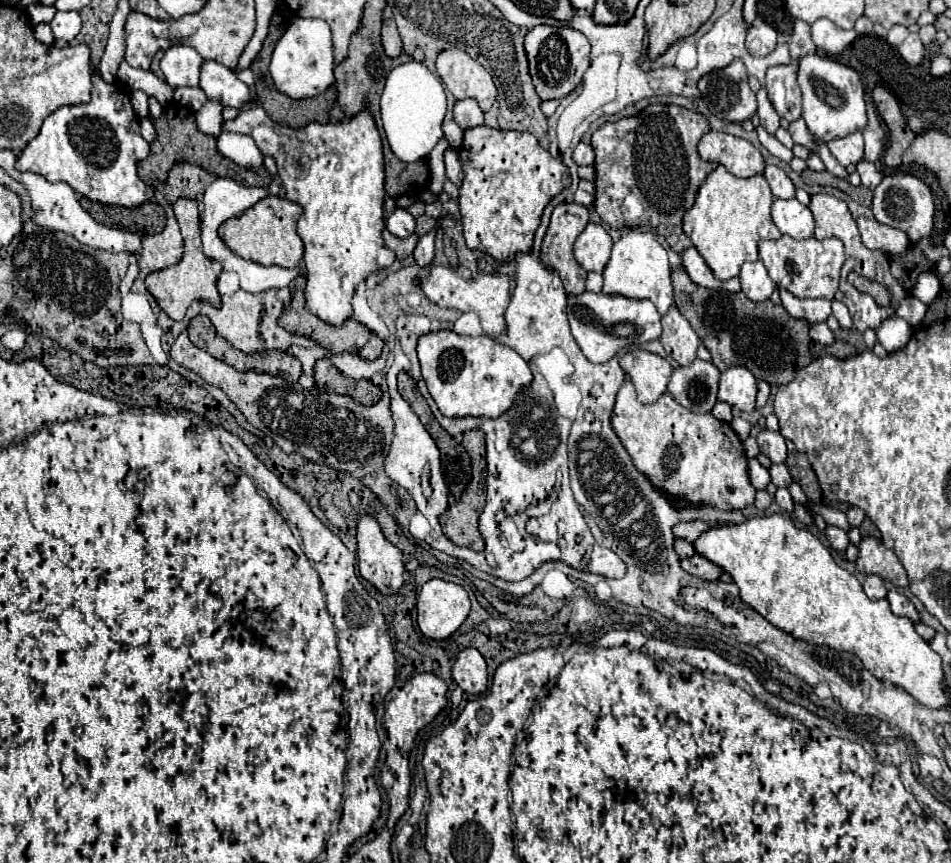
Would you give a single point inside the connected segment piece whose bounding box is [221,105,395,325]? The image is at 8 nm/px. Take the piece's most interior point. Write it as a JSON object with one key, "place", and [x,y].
{"place":[335,172]}

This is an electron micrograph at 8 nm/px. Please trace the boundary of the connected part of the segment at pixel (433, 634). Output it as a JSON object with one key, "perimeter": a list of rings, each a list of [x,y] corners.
{"perimeter":[[[431,579],[417,597],[417,623],[425,637],[441,641],[463,625],[469,609],[469,595],[461,585]]]}

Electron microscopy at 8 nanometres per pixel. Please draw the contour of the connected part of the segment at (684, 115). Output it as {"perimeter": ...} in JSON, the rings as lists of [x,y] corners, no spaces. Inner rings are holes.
{"perimeter":[[[649,105],[647,109],[643,109],[639,115],[629,117],[629,119],[619,119],[615,123],[605,123],[601,125],[593,137],[591,137],[591,147],[595,153],[594,167],[596,170],[595,178],[595,211],[599,213],[599,217],[613,229],[623,229],[623,227],[637,227],[637,225],[649,225],[653,227],[659,235],[663,235],[667,239],[667,243],[671,245],[673,251],[683,253],[685,249],[689,249],[693,243],[689,241],[689,237],[683,233],[681,225],[683,225],[683,215],[693,207],[695,203],[695,195],[701,187],[701,183],[707,179],[707,175],[717,167],[713,161],[703,161],[697,153],[697,143],[699,139],[709,131],[709,123],[701,113],[689,111],[685,107],[679,105]],[[661,157],[681,157],[681,169],[677,169],[675,165],[669,167],[665,165],[665,159]],[[685,161],[687,161],[687,189],[685,189]],[[627,195],[635,195],[639,199],[639,203],[643,205],[643,213],[637,219],[625,219],[623,211],[621,211],[621,203],[625,201]]]}

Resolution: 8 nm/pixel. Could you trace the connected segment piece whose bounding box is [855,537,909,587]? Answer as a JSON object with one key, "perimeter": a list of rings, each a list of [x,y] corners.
{"perimeter":[[[865,537],[859,543],[859,557],[855,561],[855,569],[861,573],[875,573],[885,581],[891,581],[897,587],[907,587],[907,573],[897,559],[895,551],[885,547],[881,541],[873,537]]]}

